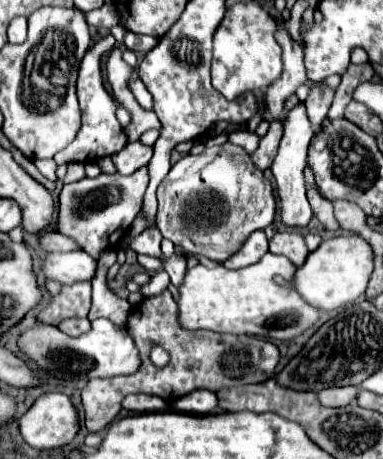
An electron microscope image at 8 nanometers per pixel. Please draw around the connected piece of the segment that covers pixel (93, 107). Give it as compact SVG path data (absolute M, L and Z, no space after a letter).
M107 35L103 37L101 41L97 41L83 57L81 61L81 69L79 69L79 79L77 79L77 97L79 97L79 105L81 105L81 113L83 113L83 119L81 119L81 129L77 133L77 137L65 147L61 149L57 155L55 155L55 161L57 165L61 163L69 163L69 161L81 161L81 163L87 163L87 161L95 161L95 159L101 159L101 157L107 157L107 155L115 155L119 153L125 145L127 145L127 135L123 131L123 127L119 125L117 121L117 103L115 99L109 95L109 91L105 89L105 83L103 83L103 73L101 73L101 57L111 51L115 47L115 39L113 35Z

